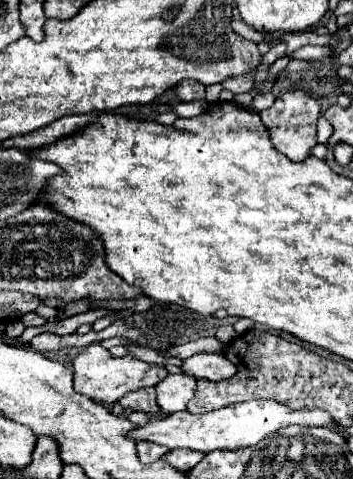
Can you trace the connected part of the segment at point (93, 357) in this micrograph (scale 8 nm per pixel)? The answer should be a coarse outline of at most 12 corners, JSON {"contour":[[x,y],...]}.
{"contour":[[99,343],[75,361],[75,391],[101,403],[163,381],[165,365]]}

